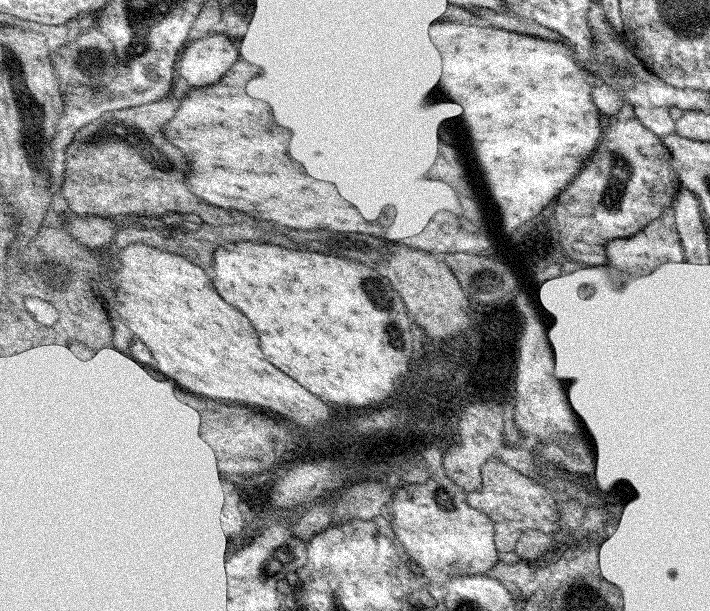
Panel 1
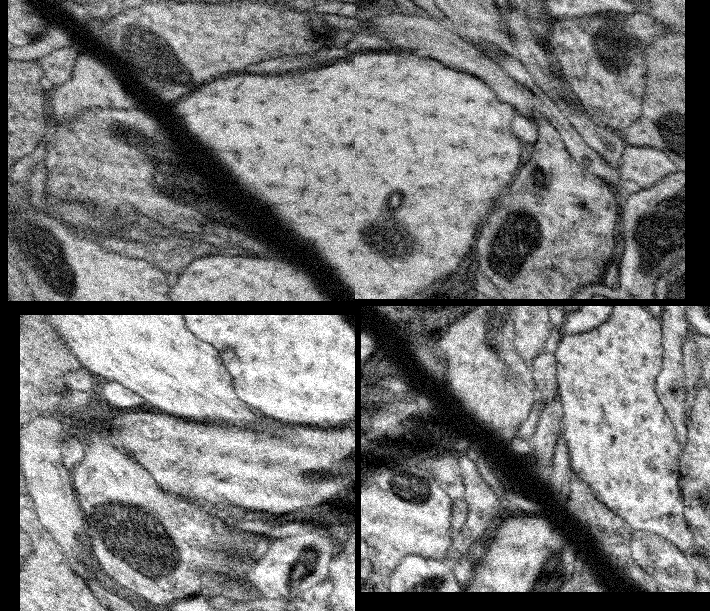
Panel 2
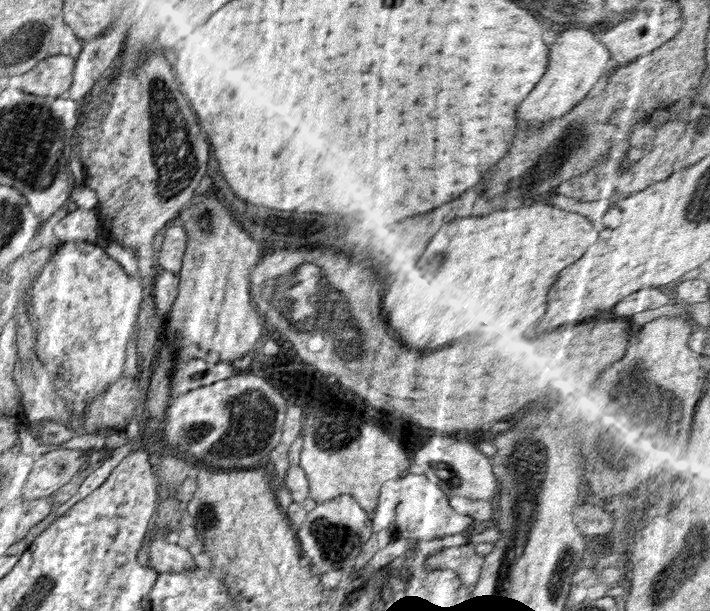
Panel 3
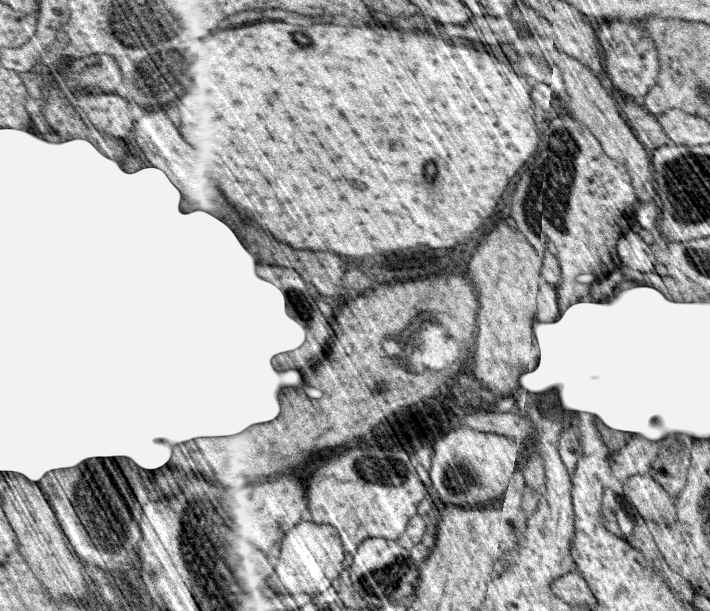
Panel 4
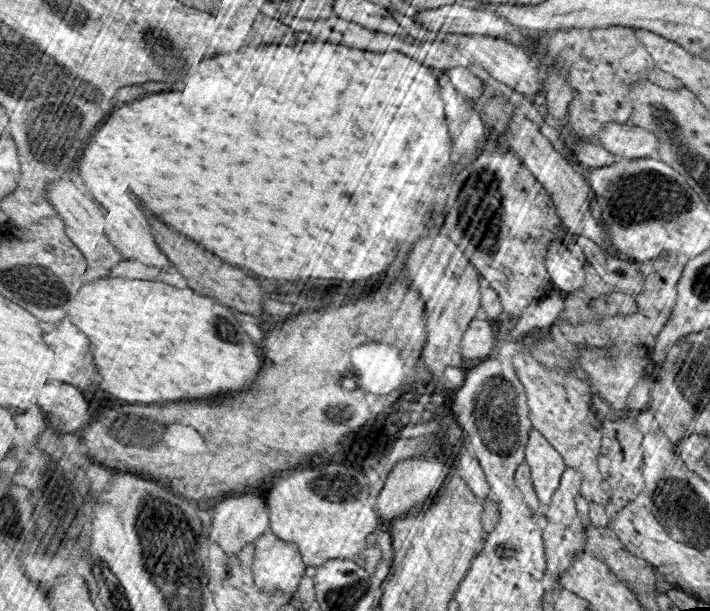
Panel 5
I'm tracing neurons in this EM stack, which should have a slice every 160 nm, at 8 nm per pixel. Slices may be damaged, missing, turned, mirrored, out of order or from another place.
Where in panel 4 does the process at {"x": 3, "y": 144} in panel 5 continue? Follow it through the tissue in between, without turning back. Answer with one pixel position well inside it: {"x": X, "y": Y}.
{"x": 105, "y": 112}

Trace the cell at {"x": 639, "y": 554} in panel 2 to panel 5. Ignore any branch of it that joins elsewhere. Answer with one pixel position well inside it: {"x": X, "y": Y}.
{"x": 560, "y": 399}

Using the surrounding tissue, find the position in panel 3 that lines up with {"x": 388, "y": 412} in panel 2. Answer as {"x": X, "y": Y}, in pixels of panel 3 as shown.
{"x": 348, "y": 377}

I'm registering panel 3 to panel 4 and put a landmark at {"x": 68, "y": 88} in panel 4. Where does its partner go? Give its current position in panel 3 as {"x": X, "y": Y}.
{"x": 687, "y": 10}

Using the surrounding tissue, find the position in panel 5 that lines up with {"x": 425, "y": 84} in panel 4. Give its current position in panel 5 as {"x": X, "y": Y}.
{"x": 345, "y": 96}

